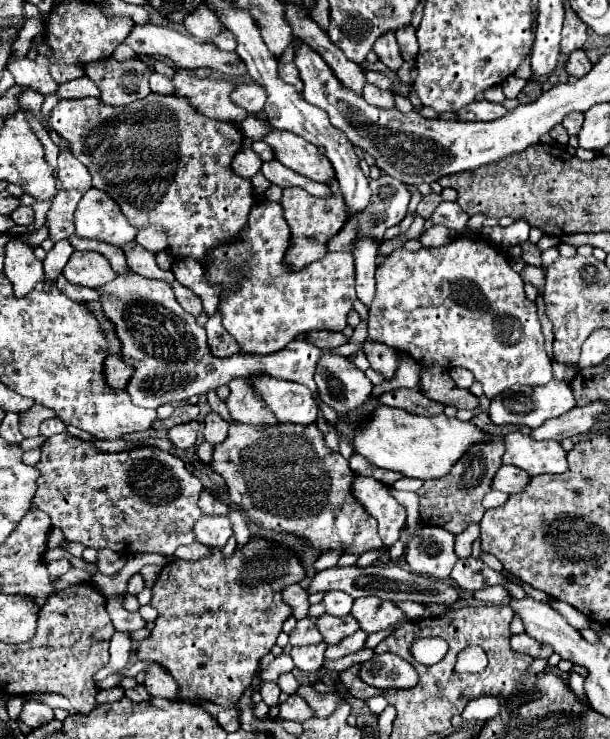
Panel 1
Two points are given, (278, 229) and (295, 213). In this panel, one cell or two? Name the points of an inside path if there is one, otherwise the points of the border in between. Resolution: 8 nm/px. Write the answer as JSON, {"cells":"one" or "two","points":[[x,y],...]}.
{"cells":"two","points":[[279,202],[284,208],[284,217],[292,232],[291,244],[288,247],[288,251],[286,251],[286,257],[284,257],[283,262],[285,268]]}

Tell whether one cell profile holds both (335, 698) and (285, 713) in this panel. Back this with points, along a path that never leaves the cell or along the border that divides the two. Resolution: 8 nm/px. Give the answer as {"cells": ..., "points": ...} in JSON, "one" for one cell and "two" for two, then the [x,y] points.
{"cells":"two","points":[[297,692],[304,698],[305,704],[308,704],[309,710],[313,711],[313,718]]}

